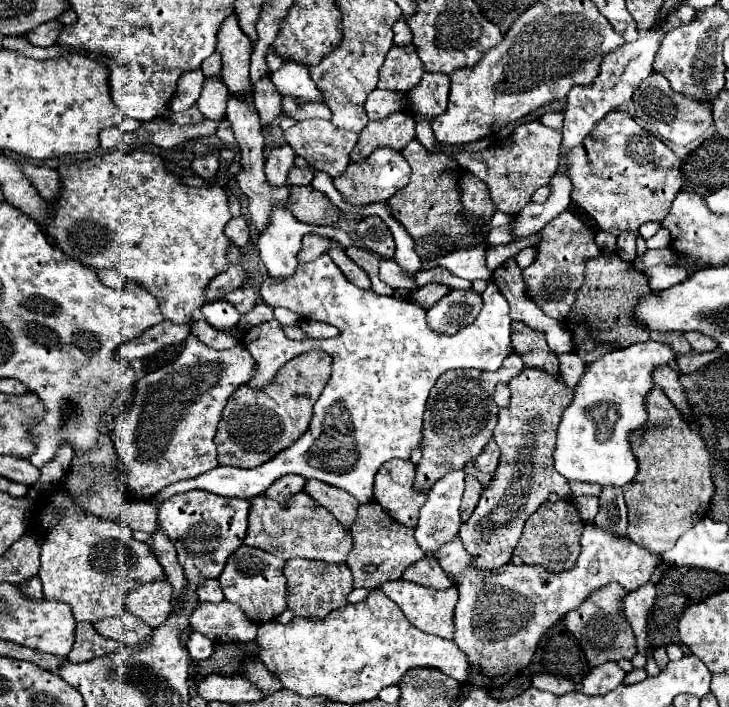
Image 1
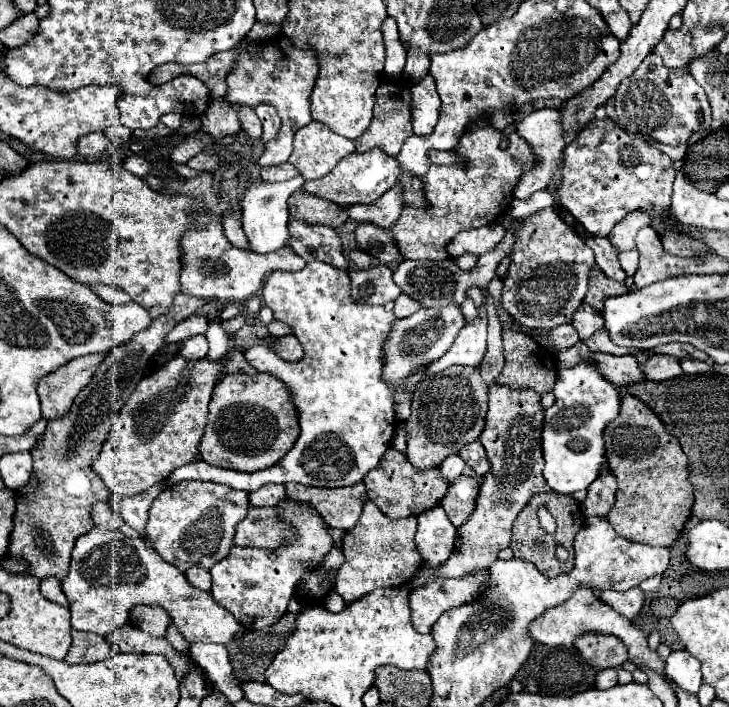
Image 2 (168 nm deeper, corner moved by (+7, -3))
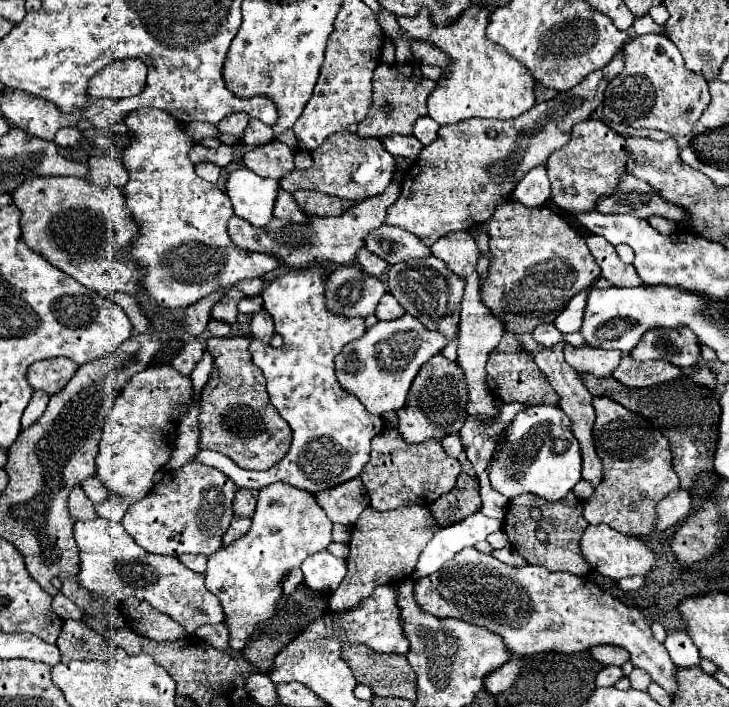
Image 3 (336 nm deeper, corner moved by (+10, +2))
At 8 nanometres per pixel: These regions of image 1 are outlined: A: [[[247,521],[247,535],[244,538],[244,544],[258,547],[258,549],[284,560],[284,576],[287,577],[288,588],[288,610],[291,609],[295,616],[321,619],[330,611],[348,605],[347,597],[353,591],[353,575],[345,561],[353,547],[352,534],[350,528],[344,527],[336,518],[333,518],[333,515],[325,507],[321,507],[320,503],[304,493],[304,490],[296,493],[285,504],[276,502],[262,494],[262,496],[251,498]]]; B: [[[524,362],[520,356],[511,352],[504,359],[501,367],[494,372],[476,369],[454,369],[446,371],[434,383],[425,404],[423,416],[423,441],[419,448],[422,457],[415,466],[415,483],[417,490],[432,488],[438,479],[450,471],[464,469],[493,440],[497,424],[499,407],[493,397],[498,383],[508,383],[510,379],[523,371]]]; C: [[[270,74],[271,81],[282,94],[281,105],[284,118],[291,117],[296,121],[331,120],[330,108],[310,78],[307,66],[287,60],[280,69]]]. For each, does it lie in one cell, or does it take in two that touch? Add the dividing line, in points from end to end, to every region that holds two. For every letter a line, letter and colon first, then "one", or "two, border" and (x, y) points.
A: two, border (285, 562), (295, 557), (316, 558), (329, 562), (344, 562)
B: one
C: two, border (282, 95), (293, 96), (299, 100), (323, 102)

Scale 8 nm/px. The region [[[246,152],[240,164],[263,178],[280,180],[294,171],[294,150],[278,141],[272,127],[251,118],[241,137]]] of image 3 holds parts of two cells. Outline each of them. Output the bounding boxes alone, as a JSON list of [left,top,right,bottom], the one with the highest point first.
[[241,118,276,148],[240,138,294,180]]

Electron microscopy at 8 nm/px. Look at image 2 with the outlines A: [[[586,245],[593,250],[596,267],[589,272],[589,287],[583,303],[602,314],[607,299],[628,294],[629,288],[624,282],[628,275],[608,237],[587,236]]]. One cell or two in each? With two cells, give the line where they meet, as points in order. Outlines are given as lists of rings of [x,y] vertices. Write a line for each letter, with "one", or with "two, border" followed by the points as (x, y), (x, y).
A: two, border (596, 267), (609, 277), (623, 282)

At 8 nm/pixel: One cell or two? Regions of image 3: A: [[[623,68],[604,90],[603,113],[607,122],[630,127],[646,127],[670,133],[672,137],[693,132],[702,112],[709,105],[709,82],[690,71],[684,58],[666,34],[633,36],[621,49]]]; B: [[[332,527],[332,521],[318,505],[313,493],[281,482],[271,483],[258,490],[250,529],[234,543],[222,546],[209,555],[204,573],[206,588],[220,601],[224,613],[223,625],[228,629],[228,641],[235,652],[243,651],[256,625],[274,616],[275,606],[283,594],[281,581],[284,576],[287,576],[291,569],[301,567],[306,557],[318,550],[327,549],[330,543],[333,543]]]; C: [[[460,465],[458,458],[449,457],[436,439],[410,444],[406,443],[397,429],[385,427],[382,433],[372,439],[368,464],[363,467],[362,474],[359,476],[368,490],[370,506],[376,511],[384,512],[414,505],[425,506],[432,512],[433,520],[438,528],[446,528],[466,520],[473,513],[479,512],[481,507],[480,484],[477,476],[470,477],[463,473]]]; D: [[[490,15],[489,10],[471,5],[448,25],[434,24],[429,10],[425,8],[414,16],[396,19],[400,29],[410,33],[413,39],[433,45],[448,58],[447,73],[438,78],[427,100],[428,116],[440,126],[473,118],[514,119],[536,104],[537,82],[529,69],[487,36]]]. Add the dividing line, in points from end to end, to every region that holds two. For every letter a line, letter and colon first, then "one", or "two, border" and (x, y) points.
A: one
B: one
C: two, border (462, 472), (457, 477), (454, 486), (438, 496), (428, 506)
D: one

